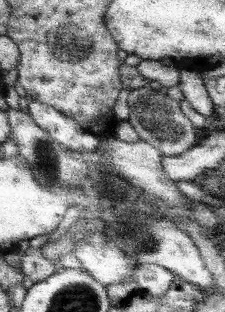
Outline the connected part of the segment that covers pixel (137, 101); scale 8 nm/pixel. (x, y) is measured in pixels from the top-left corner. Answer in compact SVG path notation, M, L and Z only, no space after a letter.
M144 86L138 90L130 90L128 108L130 108L128 122L134 128L134 132L138 134L138 140L144 140L146 144L156 148L160 152L160 156L176 158L178 154L196 146L196 134L194 134L192 122L188 122L184 118L184 112L180 110L180 102L170 100L166 96L166 88L152 90L150 86Z

